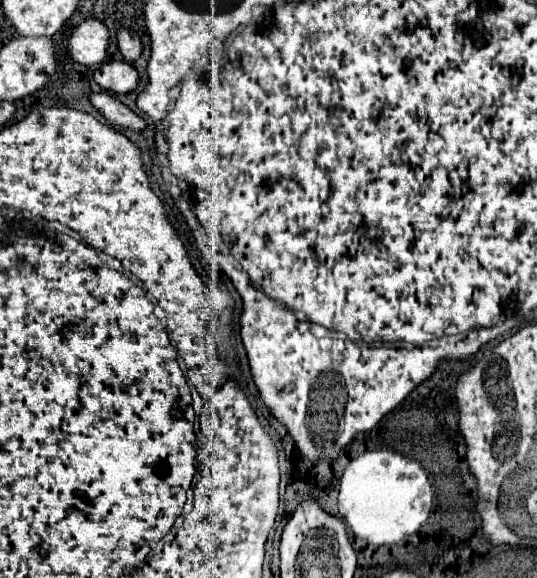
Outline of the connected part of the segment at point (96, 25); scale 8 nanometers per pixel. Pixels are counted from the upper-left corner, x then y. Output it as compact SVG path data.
M90 17L72 31L68 51L82 65L100 65L108 51L108 39L108 27L100 19Z

